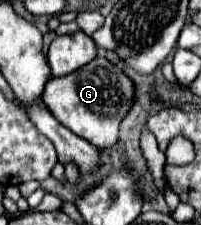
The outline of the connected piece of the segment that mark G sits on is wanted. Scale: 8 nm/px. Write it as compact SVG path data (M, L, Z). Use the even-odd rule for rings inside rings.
M95 58L69 76L51 78L45 84L43 102L53 116L73 134L91 142L97 148L107 148L117 142L117 128L133 102L133 82L107 58Z

